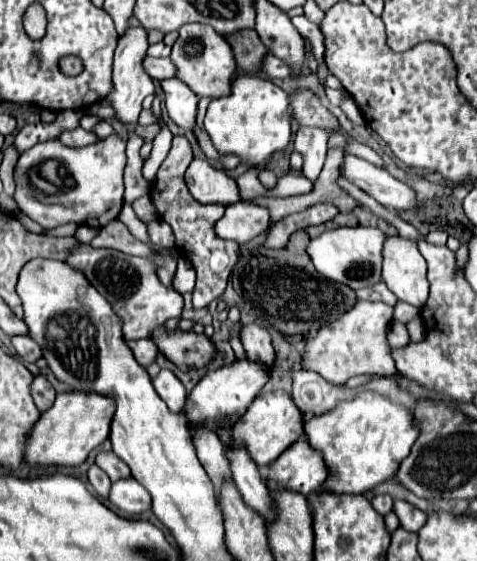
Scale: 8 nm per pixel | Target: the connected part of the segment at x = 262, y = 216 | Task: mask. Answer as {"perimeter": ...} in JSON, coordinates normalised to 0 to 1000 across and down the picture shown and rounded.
{"perimeter":[[[499,358],[474,369],[474,380],[461,394],[453,394],[449,408],[461,426],[486,426],[495,433],[520,433],[562,408],[566,383],[562,373],[541,369],[532,362]]]}

